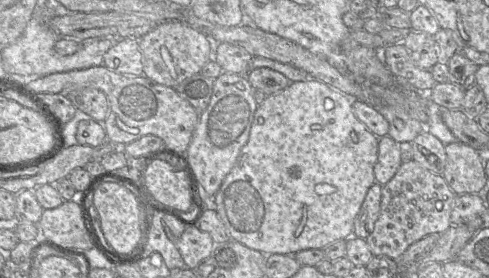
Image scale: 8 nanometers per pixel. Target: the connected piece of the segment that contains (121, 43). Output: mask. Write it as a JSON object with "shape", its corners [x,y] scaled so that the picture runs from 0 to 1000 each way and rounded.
{"shape":[[[272,137],[239,144],[213,198],[211,234],[241,266],[292,270],[290,191],[282,144]]]}

